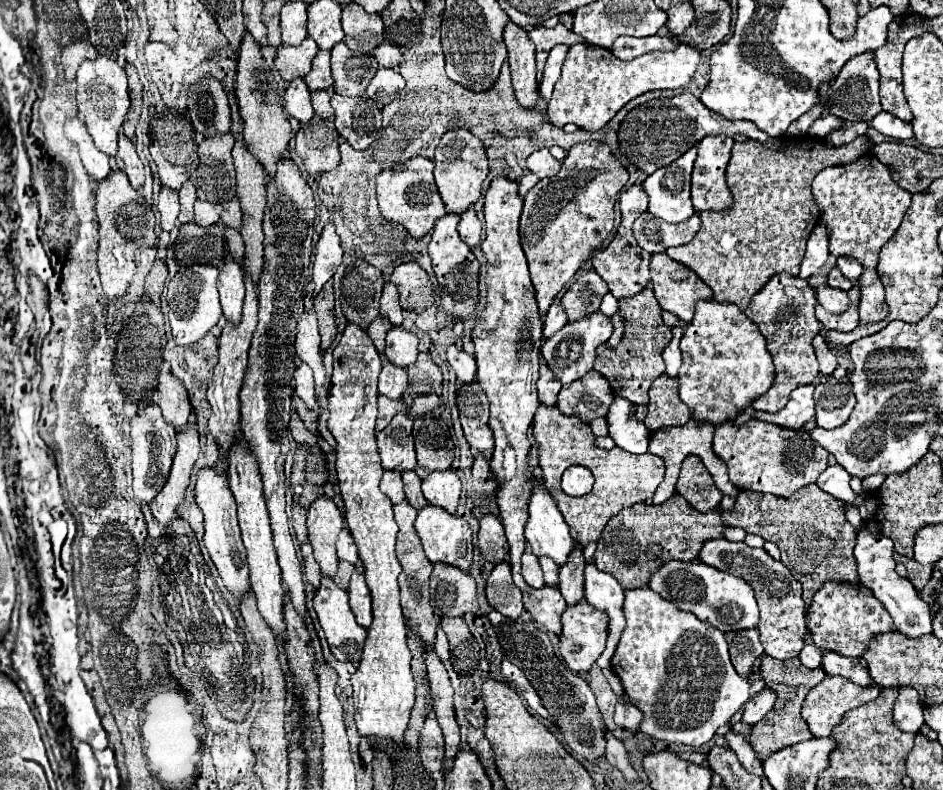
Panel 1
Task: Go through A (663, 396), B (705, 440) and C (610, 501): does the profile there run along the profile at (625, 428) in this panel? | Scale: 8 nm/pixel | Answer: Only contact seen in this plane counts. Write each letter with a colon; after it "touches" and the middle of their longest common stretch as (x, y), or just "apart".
A: touches (646, 427)
B: touches (648, 441)
C: touches (630, 451)

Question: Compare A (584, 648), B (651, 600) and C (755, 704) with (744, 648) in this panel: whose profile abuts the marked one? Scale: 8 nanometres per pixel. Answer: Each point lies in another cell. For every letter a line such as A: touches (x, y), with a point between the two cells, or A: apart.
A: apart
B: touches (730, 658)
C: apart

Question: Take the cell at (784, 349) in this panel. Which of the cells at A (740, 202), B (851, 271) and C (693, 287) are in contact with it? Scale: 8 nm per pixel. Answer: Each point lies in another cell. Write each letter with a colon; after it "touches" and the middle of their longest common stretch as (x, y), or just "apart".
A: touches (767, 282)
B: apart
C: apart

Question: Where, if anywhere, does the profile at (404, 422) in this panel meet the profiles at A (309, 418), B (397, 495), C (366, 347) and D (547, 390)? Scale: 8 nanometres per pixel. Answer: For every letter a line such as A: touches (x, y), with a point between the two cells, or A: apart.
A: apart
B: touches (393, 470)
C: touches (378, 451)
D: apart

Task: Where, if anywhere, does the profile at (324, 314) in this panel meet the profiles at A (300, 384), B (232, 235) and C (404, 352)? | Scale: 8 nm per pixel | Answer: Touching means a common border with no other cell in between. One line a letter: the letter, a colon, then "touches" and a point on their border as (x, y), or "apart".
A: apart
B: apart
C: apart

